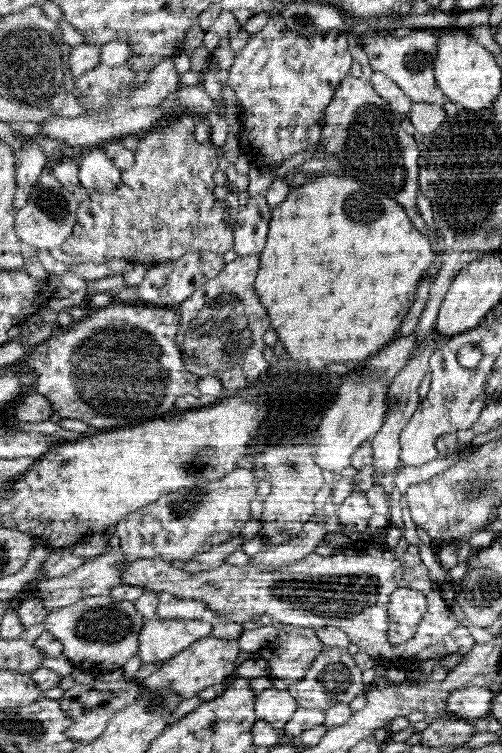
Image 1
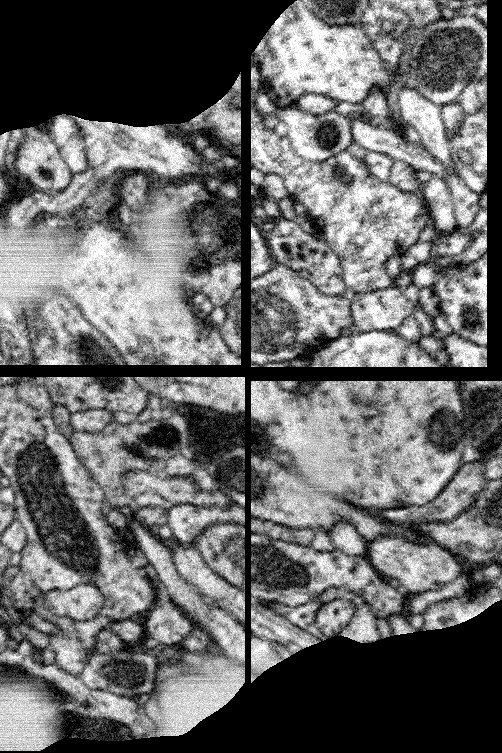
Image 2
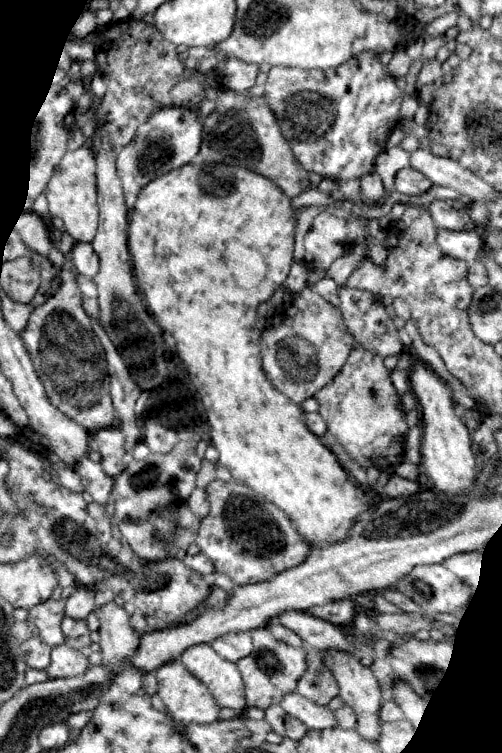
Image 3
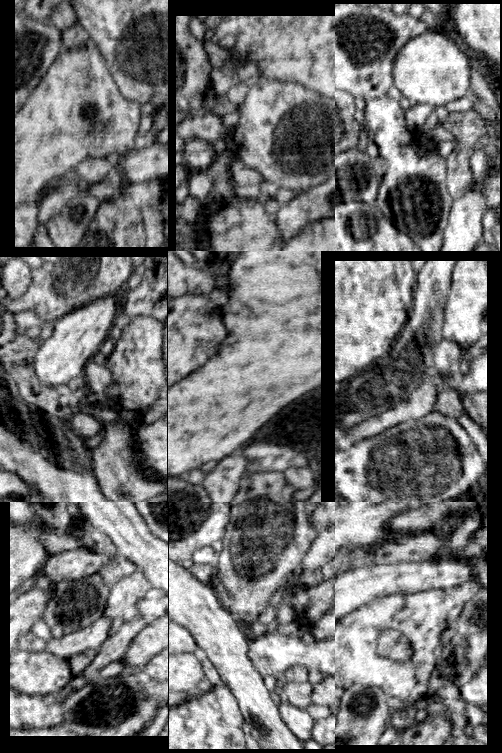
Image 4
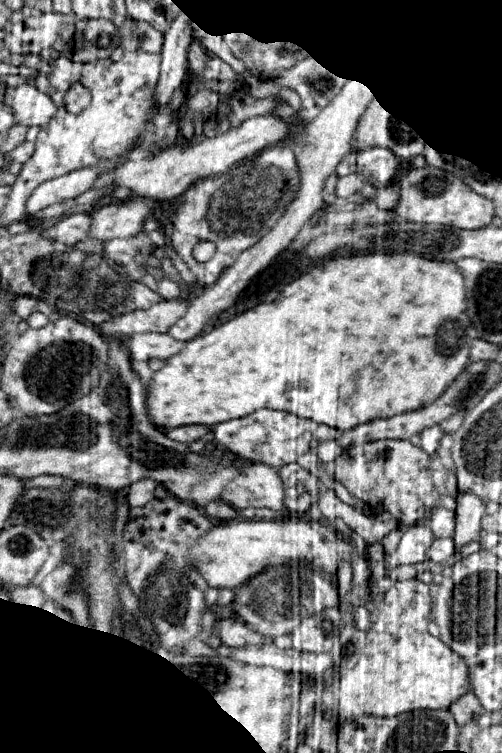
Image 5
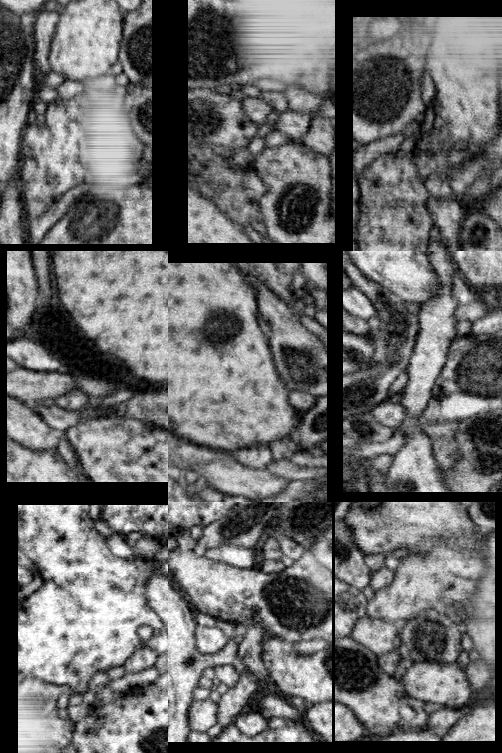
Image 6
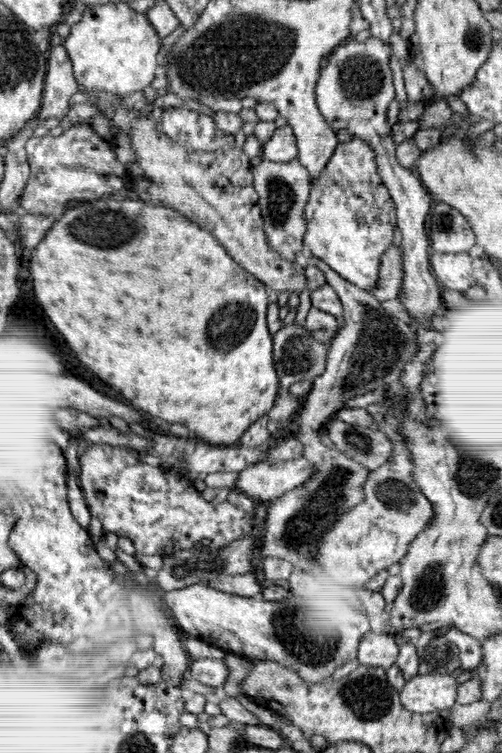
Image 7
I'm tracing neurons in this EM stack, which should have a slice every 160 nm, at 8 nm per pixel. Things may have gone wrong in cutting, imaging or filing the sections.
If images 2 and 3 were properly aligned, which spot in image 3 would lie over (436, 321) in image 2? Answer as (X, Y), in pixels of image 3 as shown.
(313, 180)

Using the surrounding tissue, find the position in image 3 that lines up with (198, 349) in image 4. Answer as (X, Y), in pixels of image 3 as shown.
(286, 357)

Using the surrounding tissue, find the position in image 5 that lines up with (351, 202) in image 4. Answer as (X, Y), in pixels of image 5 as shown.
(464, 364)

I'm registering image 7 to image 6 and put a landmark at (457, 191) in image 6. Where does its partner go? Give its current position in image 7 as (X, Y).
(428, 178)

